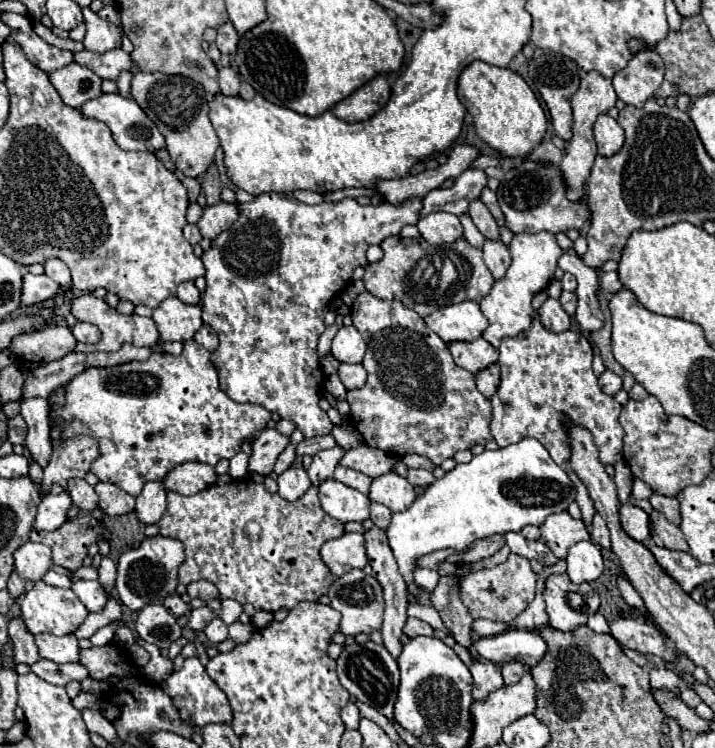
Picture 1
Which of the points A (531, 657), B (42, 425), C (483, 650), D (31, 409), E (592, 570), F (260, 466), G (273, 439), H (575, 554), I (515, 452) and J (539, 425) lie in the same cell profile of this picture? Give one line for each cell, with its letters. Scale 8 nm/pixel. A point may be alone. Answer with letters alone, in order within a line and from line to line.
A C
B D
E H
F G
I
J

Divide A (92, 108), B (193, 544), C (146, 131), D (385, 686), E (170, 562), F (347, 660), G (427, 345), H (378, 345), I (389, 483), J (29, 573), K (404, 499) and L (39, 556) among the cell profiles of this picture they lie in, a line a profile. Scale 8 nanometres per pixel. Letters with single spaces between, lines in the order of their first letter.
A C
B
D F
E
G H
I K
J L

